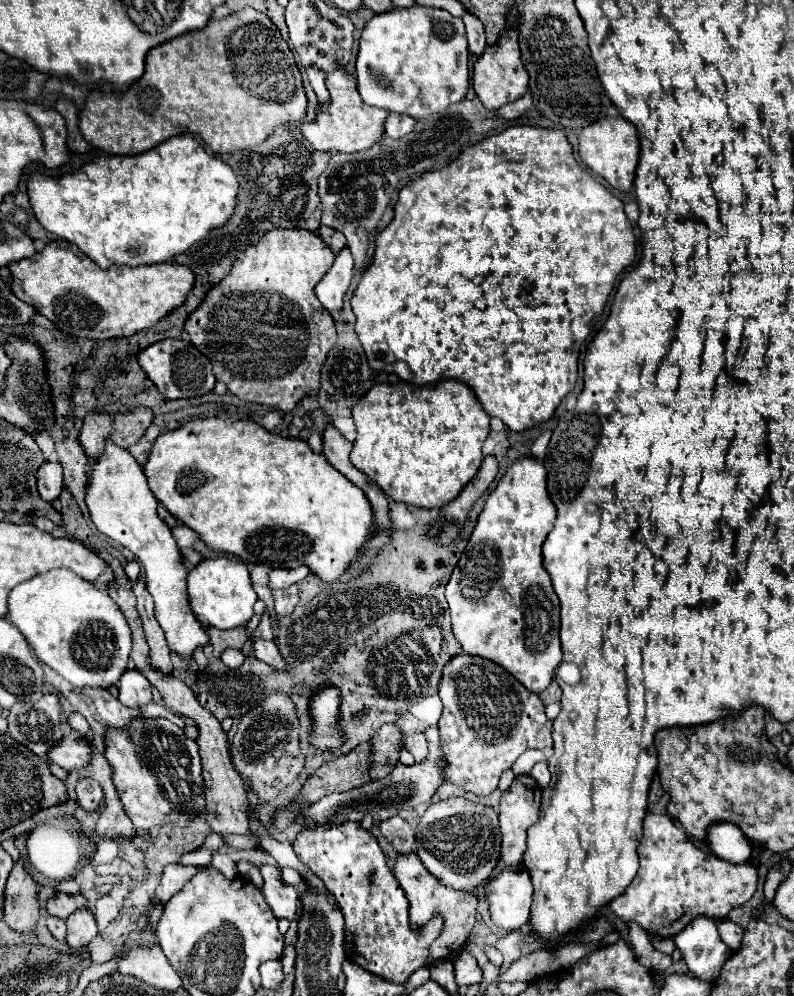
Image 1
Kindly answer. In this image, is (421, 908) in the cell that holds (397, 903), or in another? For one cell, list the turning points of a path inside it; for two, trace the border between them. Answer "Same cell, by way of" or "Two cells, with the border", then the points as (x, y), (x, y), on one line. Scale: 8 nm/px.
Two cells, with the border (395, 876), (409, 901), (410, 927), (414, 931), (422, 931), (435, 916), (442, 917), (443, 926)

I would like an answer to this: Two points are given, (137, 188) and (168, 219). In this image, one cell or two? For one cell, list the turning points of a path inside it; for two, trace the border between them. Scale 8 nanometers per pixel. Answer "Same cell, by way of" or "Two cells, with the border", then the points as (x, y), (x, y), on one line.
Same cell, by way of (154, 194)

